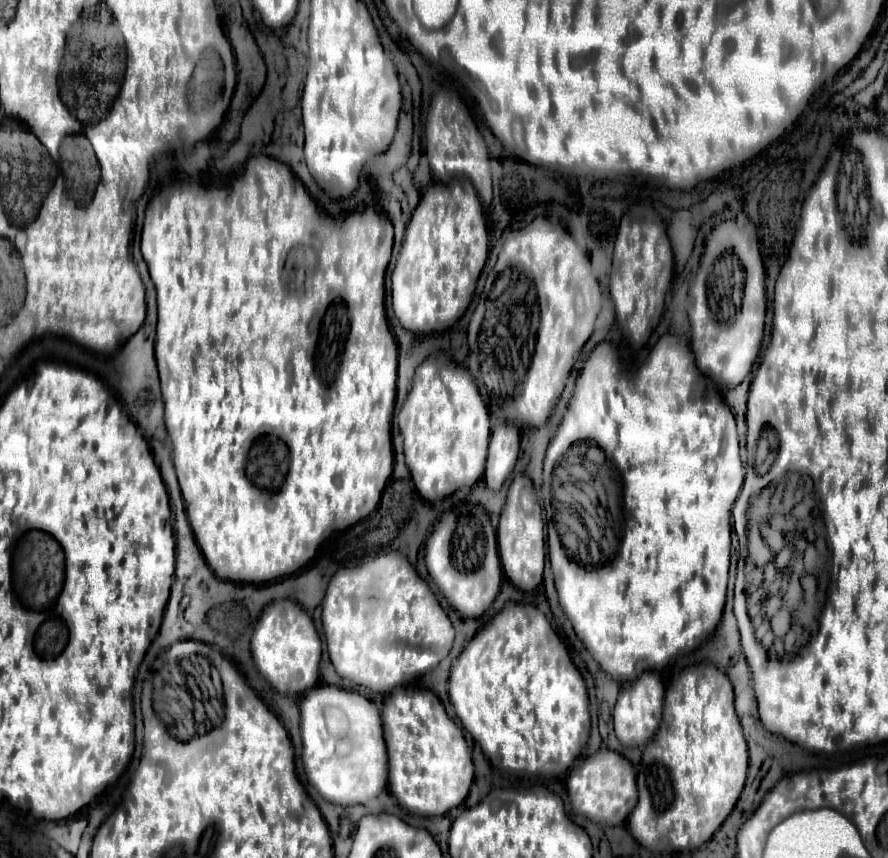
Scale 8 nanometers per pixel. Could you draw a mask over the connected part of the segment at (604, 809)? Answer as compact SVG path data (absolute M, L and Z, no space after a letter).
M607 748L587 758L579 768L571 770L567 780L567 792L575 814L583 814L597 824L617 826L621 824L637 804L637 784L635 770L627 758Z

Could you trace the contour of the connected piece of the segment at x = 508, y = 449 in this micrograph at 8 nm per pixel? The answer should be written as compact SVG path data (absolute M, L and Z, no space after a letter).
M495 426L489 444L487 470L483 476L491 492L501 490L507 476L515 468L517 454L519 454L519 430L515 426Z

